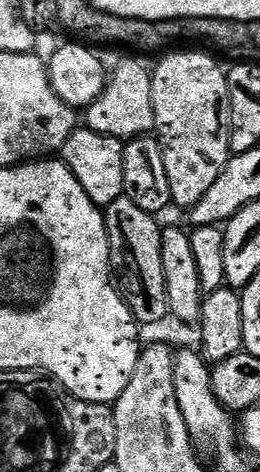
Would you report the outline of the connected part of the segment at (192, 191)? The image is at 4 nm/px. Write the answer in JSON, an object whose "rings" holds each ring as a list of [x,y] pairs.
{"rings":[[[203,49],[195,50],[199,51],[172,50],[167,53],[172,55],[164,54],[164,59],[151,71],[154,134],[165,157],[171,202],[176,208],[183,209],[190,209],[205,197],[205,193],[209,193],[213,181],[221,177],[232,157],[227,71],[214,59],[214,54]]]}

